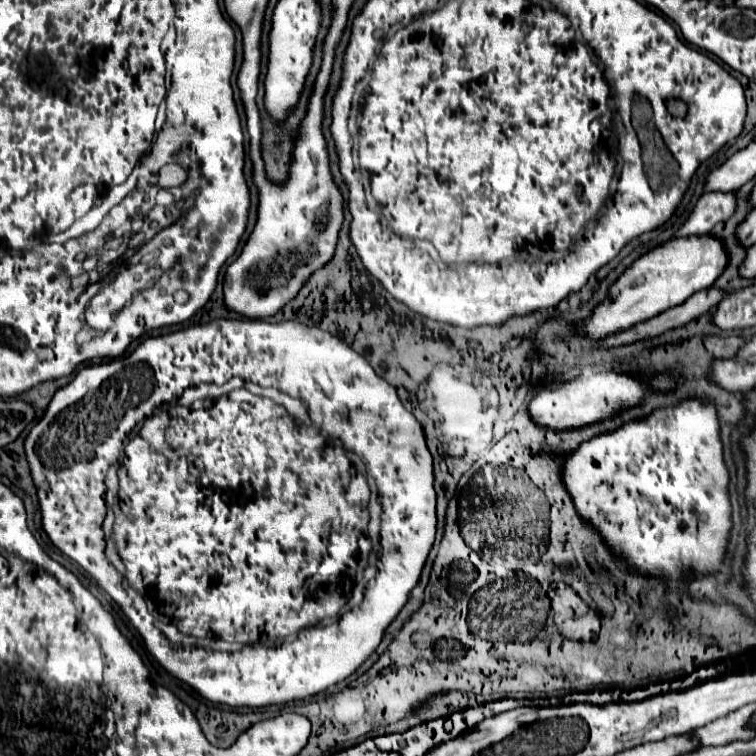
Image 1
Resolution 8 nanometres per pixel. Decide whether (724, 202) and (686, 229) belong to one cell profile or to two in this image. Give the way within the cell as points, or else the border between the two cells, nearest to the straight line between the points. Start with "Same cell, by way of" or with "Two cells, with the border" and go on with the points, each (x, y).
Same cell, by way of (717, 200)

